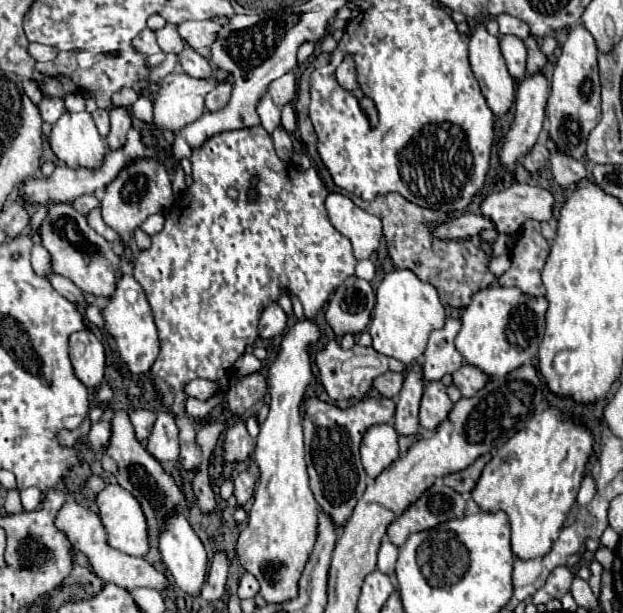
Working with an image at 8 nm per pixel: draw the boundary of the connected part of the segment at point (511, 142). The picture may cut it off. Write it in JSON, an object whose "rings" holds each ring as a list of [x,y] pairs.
{"rings":[[[535,73],[535,75],[529,75],[527,79],[523,79],[517,87],[517,97],[515,97],[515,121],[513,121],[513,127],[511,131],[505,135],[505,141],[503,141],[503,147],[499,151],[499,159],[501,163],[507,167],[507,169],[515,169],[515,163],[521,155],[525,155],[533,145],[535,141],[539,139],[539,133],[543,129],[543,123],[547,121],[547,99],[549,99],[549,79],[543,75],[543,73]]]}

